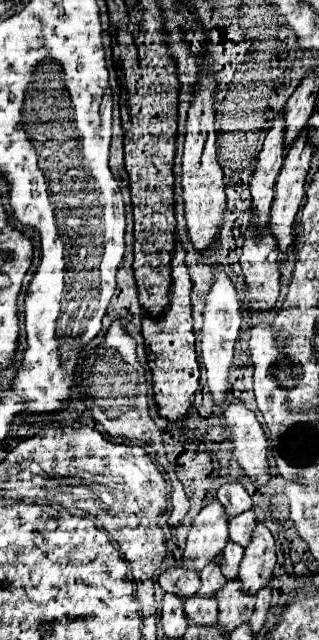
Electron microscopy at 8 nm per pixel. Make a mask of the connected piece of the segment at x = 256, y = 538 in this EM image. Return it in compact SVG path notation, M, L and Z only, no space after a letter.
M261 522L255 524L255 532L251 534L251 544L245 548L245 556L239 566L239 578L243 582L243 590L255 594L259 588L271 582L275 566L275 540L269 528Z

